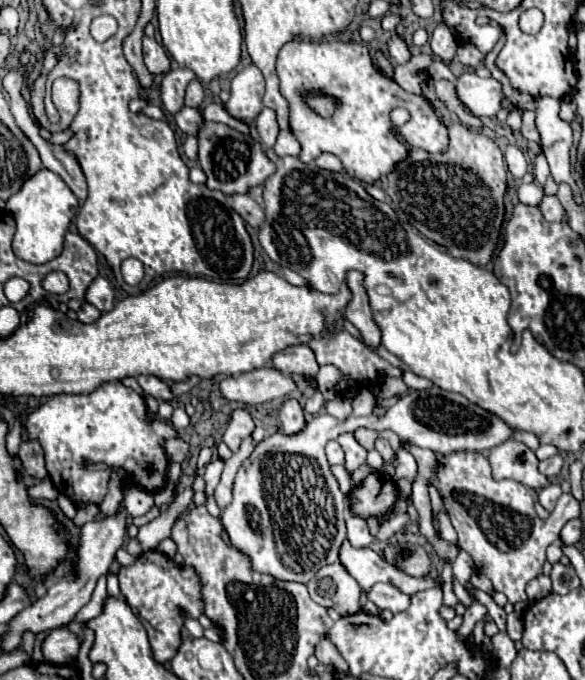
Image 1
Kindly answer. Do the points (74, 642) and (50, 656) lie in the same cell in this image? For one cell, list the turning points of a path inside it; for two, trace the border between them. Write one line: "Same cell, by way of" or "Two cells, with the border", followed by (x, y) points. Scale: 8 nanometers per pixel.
Same cell, by way of (61, 644)

